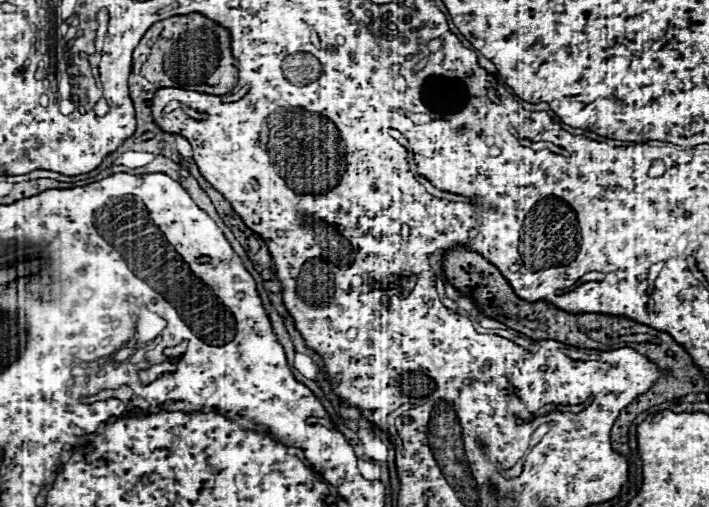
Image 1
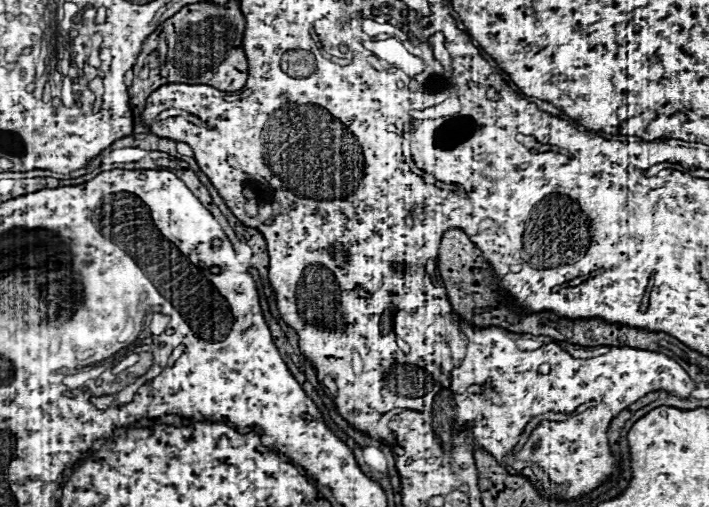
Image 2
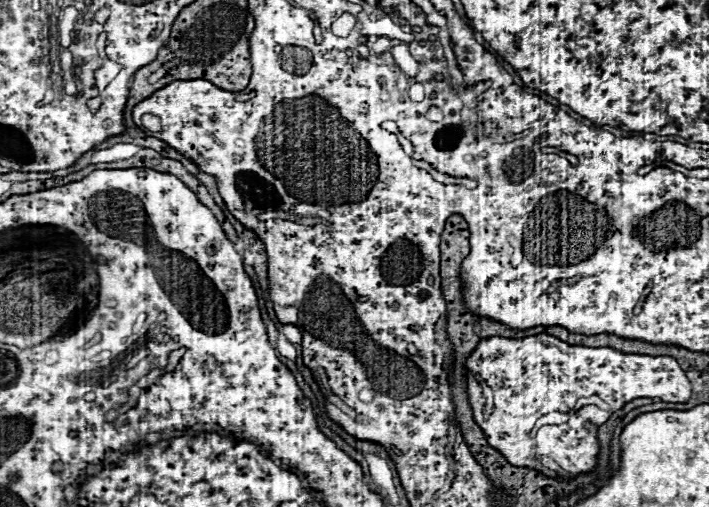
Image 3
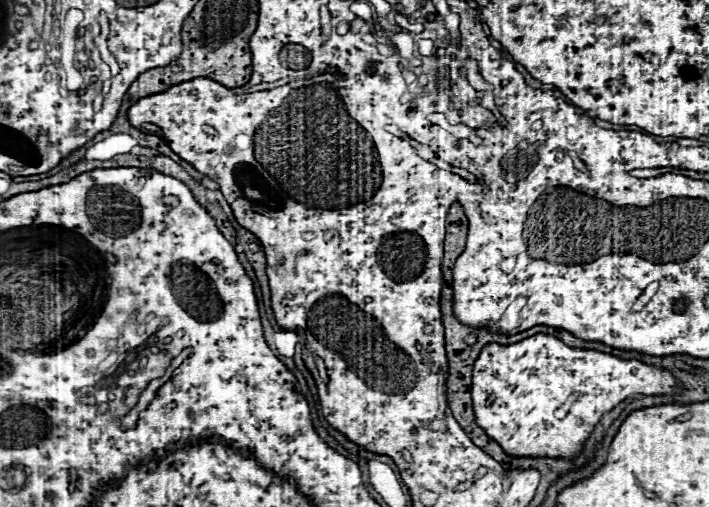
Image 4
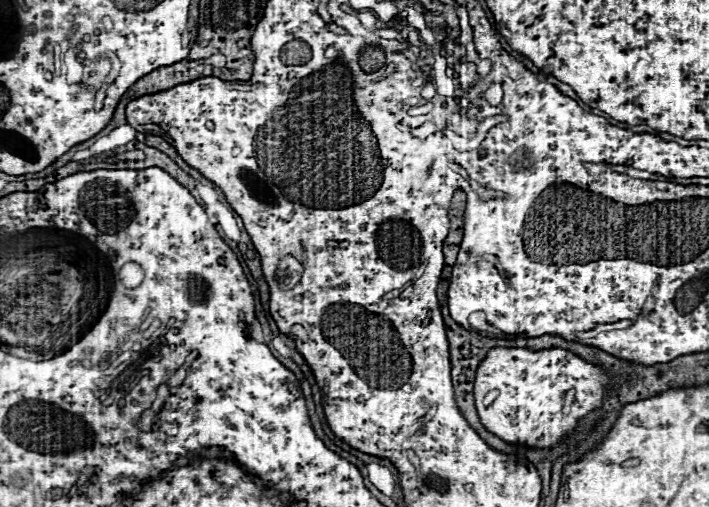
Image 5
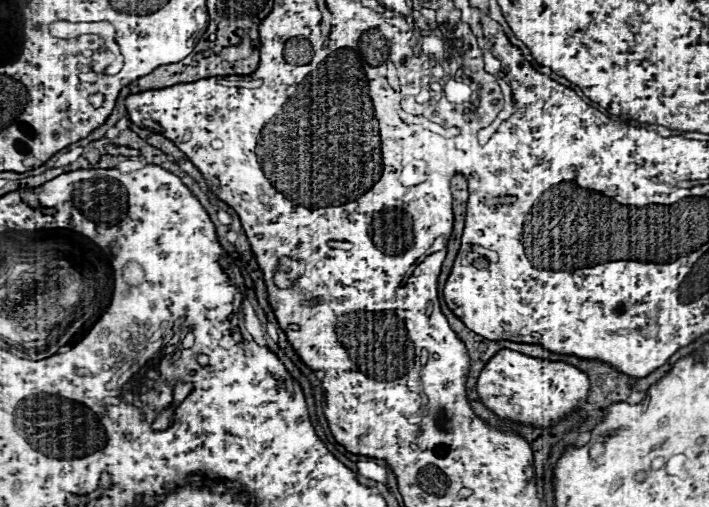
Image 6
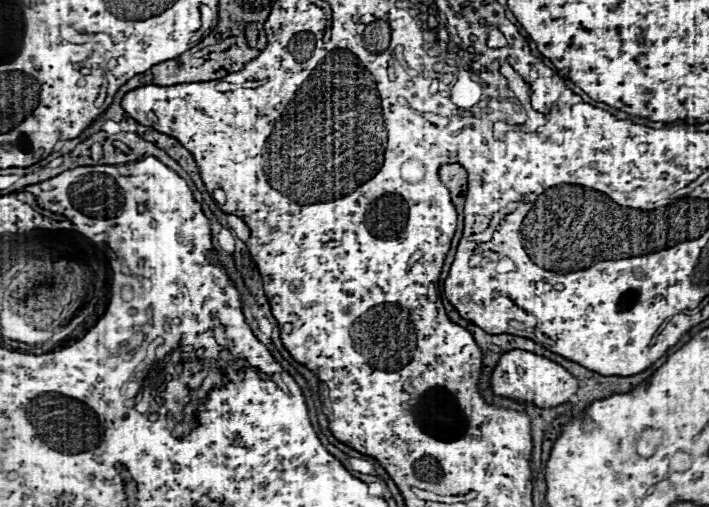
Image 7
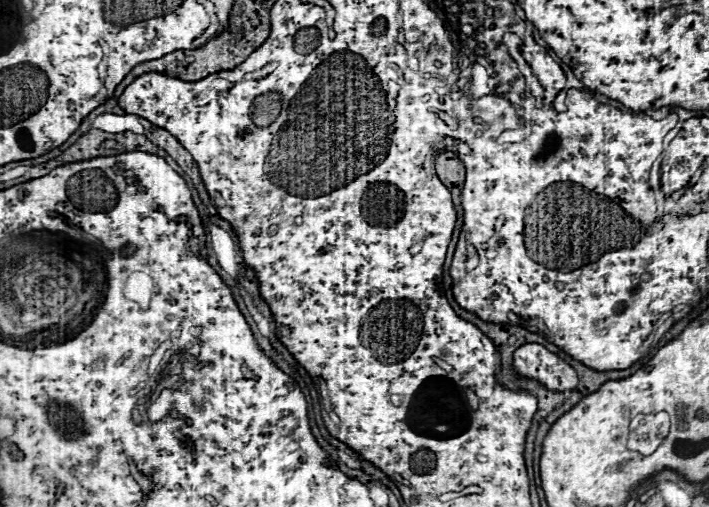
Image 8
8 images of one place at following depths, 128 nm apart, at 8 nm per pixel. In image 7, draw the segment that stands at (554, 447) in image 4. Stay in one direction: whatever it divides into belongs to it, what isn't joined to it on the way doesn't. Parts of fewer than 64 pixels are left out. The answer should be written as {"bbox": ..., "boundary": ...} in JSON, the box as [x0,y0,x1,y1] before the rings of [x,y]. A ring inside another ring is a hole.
{"bbox":[490,350,578,408],"boundary":[[[510,350],[502,354],[498,366],[494,368],[490,386],[494,394],[514,398],[518,402],[532,402],[540,408],[552,408],[570,400],[570,396],[578,390],[578,380],[560,364],[526,350]]]}

